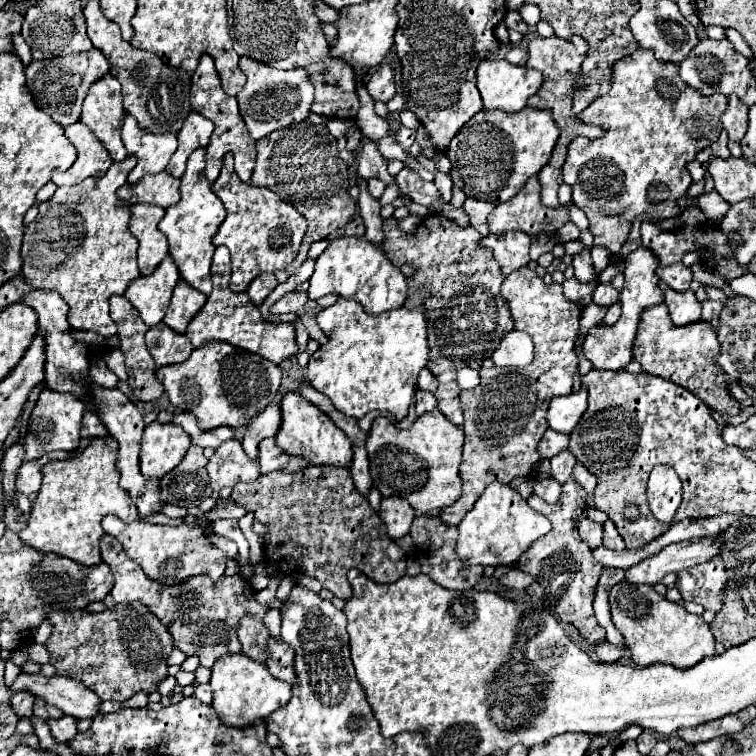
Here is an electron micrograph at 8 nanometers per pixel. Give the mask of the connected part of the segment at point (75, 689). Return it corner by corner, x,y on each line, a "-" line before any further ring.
21,672
9,686
13,692
27,690
33,696
43,698
47,704
61,708
73,718
93,718
99,714
99,696
85,684
67,676
43,676

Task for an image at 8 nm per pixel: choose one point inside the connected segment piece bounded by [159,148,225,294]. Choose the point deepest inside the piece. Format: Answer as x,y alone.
190,225

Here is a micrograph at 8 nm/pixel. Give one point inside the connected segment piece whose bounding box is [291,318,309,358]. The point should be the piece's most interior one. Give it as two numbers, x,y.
302,336

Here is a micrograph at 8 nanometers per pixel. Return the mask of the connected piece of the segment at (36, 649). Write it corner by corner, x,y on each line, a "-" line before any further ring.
35,644
35,646
31,646
31,650
29,650
29,656
31,656
31,660
35,660
39,665
45,665
49,663
50,656
46,646
41,646
41,644

